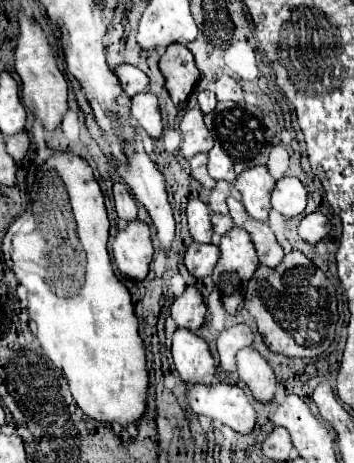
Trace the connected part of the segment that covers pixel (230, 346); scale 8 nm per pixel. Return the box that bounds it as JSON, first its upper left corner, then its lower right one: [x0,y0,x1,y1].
[217,325,253,371]

